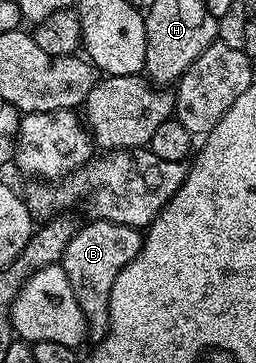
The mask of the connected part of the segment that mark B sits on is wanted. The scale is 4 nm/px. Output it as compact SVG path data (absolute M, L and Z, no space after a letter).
M110 221L88 222L74 232L71 243L67 243L65 253L59 262L71 283L71 291L75 291L75 299L85 312L85 320L90 326L104 326L109 320L109 296L111 287L115 287L115 279L135 259L141 250L142 234L130 229L128 225L116 225Z

